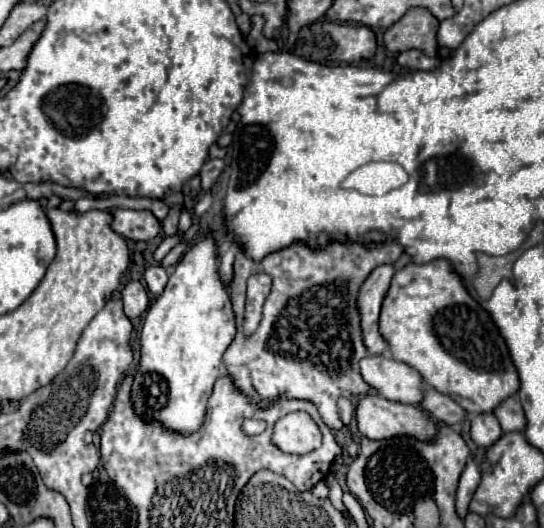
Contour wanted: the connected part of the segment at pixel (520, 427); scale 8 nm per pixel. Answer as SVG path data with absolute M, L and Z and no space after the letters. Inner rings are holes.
M510 395L508 399L504 399L494 409L494 415L500 421L500 427L502 427L504 433L508 433L508 431L524 431L524 427L526 427L526 417L524 417L522 405L520 405L516 395Z

